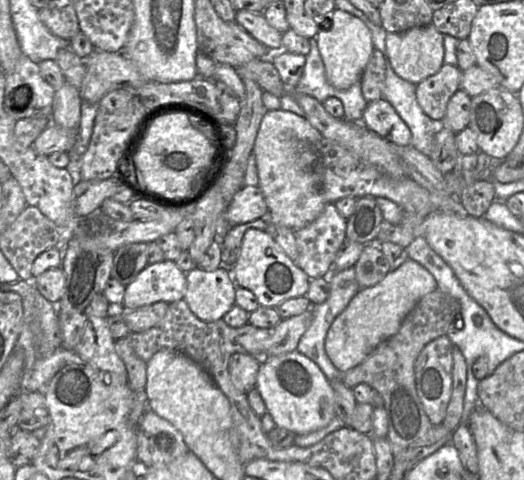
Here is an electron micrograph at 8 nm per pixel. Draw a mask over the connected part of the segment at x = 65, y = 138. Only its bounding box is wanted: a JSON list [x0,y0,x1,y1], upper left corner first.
[31,124,77,156]

